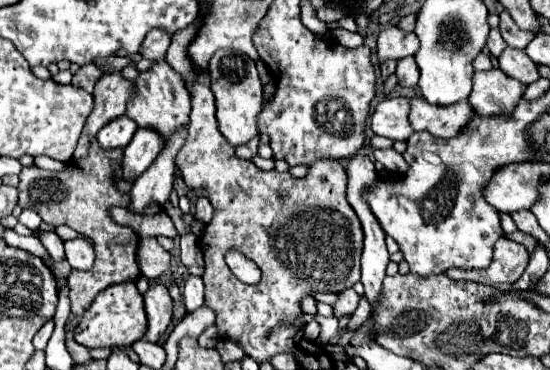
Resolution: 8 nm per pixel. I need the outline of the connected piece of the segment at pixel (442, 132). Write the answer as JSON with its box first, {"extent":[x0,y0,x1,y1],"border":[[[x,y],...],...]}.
{"extent":[410,97,470,137],"border":[[[422,97],[412,99],[410,123],[414,131],[430,131],[438,137],[454,137],[470,119],[470,103],[454,103],[446,107],[434,107]]]}

